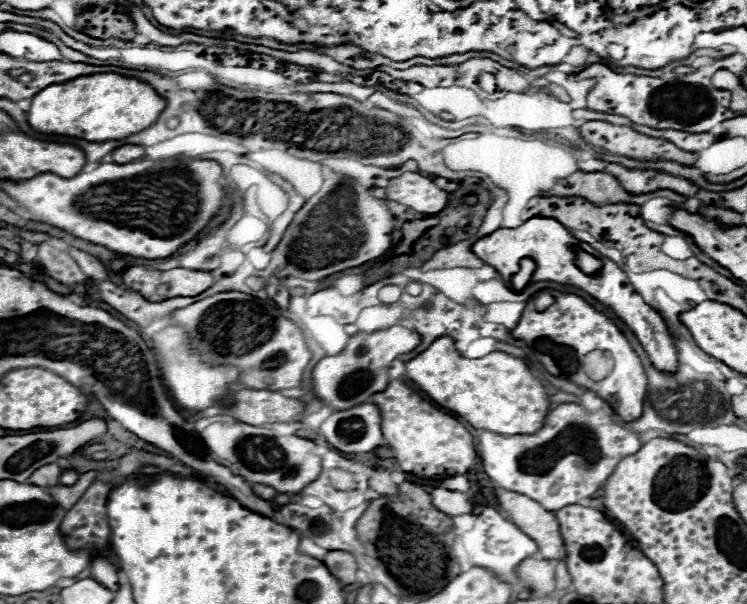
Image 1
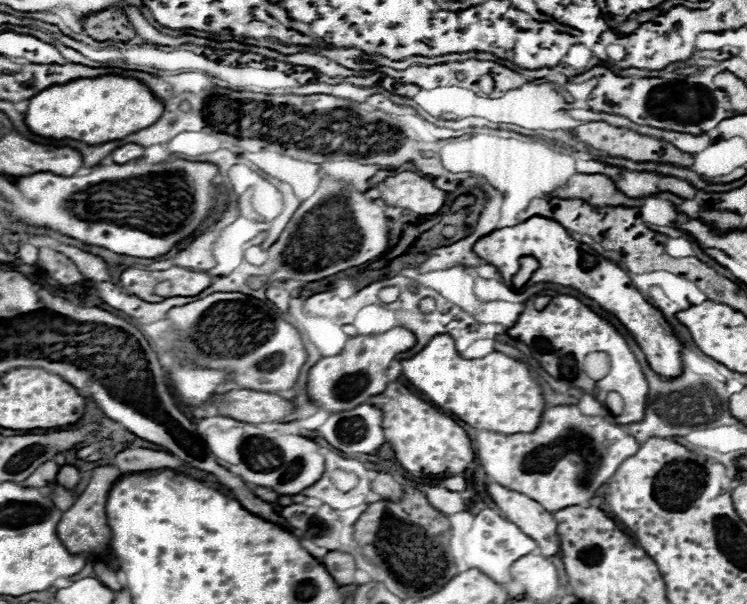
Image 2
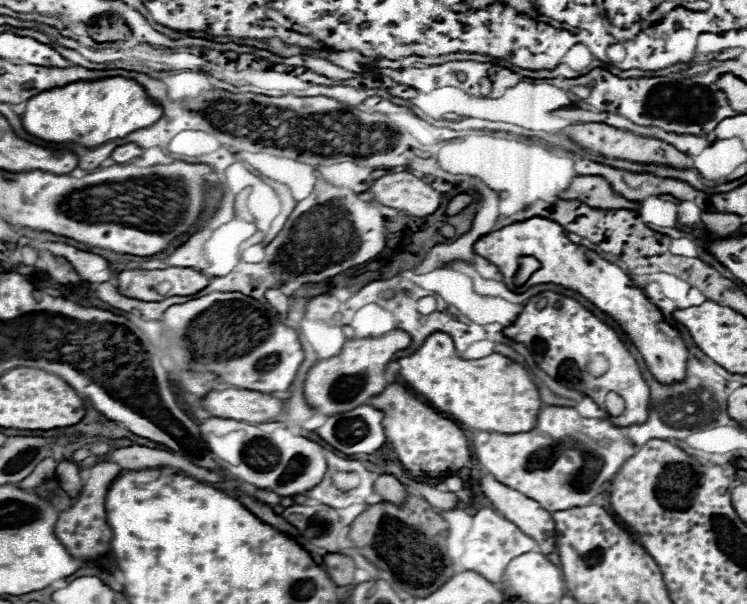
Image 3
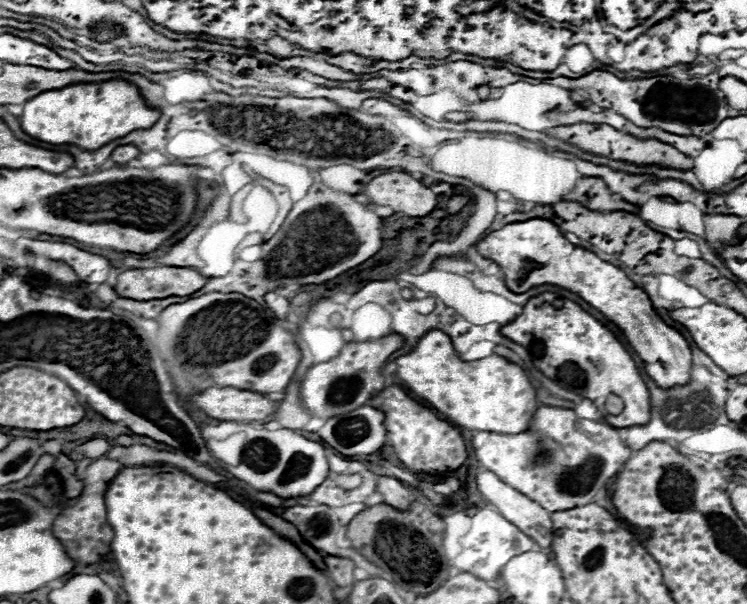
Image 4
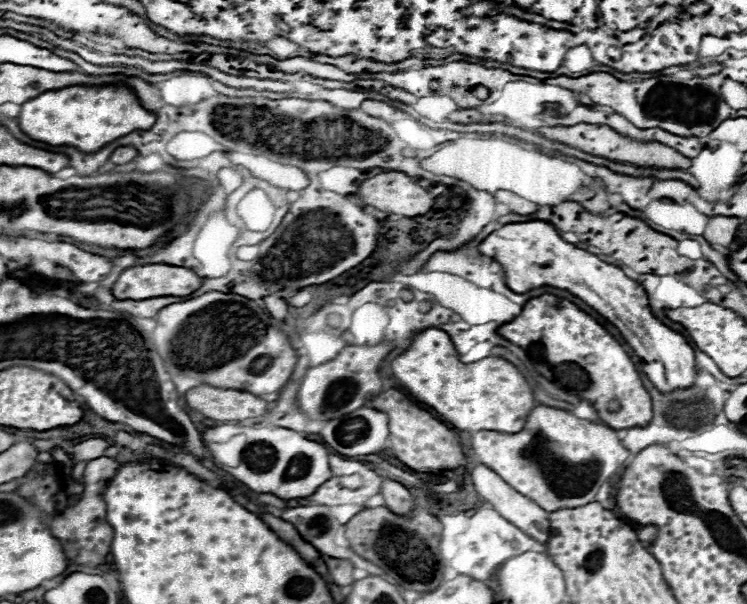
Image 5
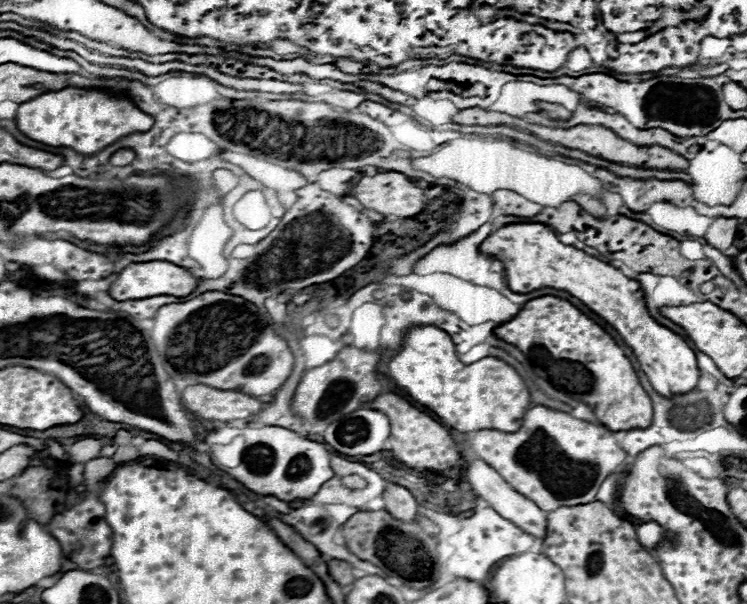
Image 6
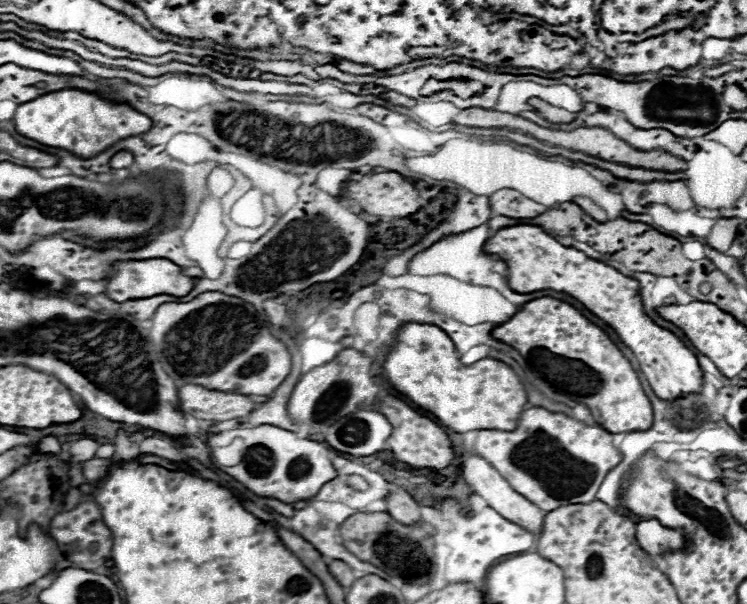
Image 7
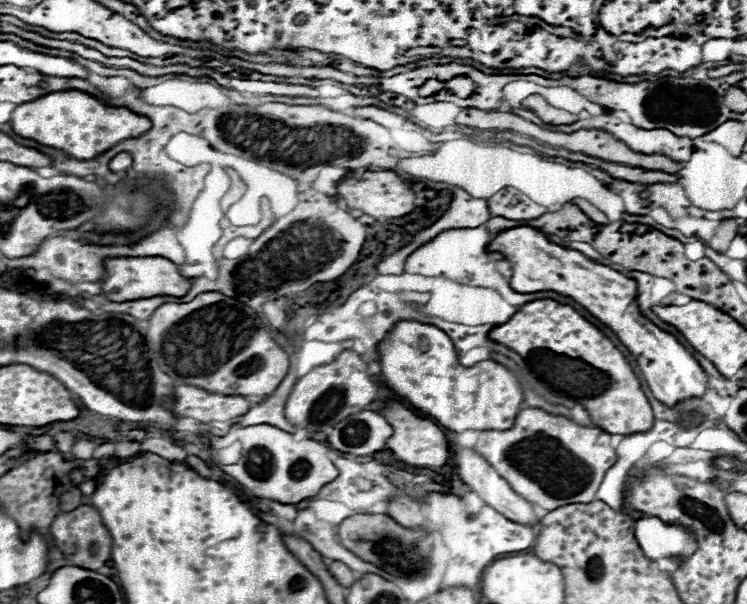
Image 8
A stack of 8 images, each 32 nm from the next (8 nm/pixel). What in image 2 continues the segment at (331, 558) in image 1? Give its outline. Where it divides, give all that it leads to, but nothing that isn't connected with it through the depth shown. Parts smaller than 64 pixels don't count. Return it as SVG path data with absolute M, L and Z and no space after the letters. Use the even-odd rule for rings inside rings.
M328 552L324 558L322 558L328 574L340 584L340 586L346 586L346 584L354 584L354 572L356 572L356 562L350 554L344 554L344 552Z

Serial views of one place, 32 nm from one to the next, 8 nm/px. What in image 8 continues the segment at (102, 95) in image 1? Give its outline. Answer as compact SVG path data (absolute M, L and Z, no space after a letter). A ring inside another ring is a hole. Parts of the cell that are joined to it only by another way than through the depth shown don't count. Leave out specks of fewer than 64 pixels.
M78 90L52 92L32 102L20 104L14 108L10 122L12 122L12 130L18 136L62 150L76 160L92 160L104 154L108 148L112 148L112 144L118 144L124 138L142 136L152 126L152 122L146 116L134 114L128 108L106 106L100 100Z

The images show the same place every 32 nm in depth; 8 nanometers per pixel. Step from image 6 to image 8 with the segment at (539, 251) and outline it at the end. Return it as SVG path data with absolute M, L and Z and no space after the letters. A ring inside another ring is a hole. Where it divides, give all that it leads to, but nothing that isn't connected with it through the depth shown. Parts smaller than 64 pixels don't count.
M520 226L500 232L492 240L490 250L500 252L510 260L512 290L522 294L552 290L562 296L570 296L574 302L584 306L594 318L598 318L602 324L612 328L618 340L636 358L638 368L644 380L648 382L648 388L654 394L654 398L660 400L664 406L672 408L680 400L690 400L706 394L708 378L706 372L700 368L700 364L694 360L694 356L672 334L660 330L656 324L652 324L648 318L644 318L638 312L636 282L632 278L626 278L604 264L588 260L584 254L576 250L550 244L542 232L530 226Z

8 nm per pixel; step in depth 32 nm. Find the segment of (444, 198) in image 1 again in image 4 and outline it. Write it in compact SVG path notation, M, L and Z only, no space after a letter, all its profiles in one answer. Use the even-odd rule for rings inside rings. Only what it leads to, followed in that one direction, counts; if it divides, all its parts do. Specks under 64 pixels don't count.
M386 172L372 178L360 192L370 204L388 206L396 214L426 216L436 206L436 194L406 172Z

